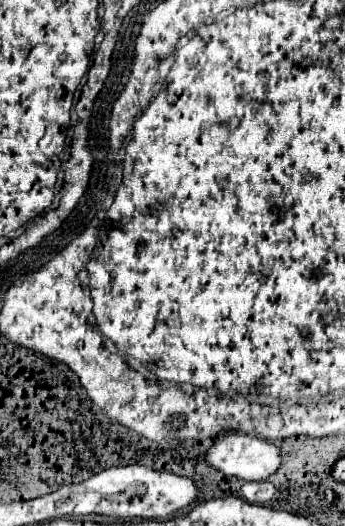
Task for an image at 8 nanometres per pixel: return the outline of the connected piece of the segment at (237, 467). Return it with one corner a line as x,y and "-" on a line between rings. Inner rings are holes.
226,435
218,439
204,455
204,461
214,467
216,471
232,477
240,477
244,481
264,481
268,479
280,465
280,449
276,449
272,443
262,441
258,437
248,437
248,435

